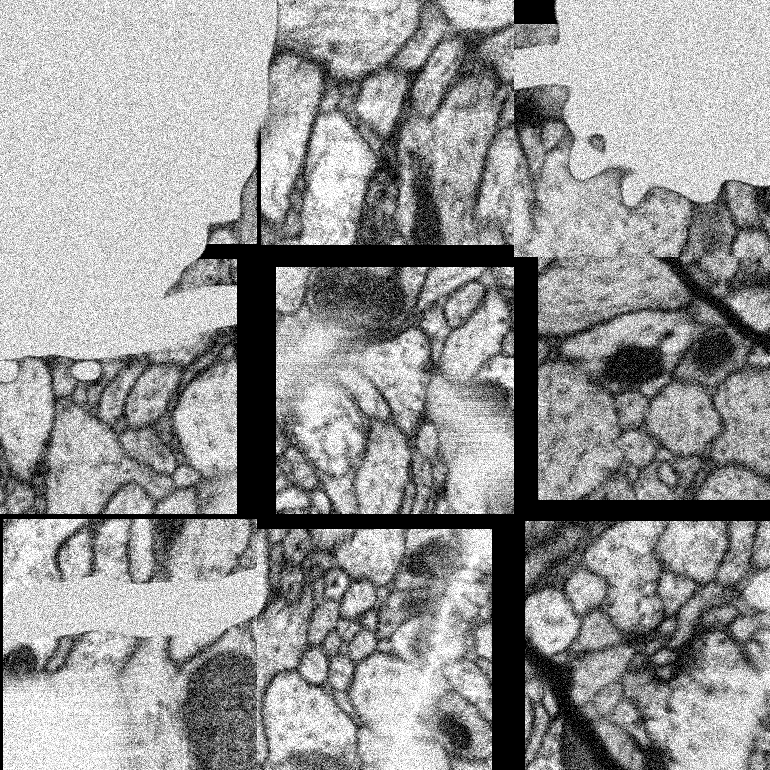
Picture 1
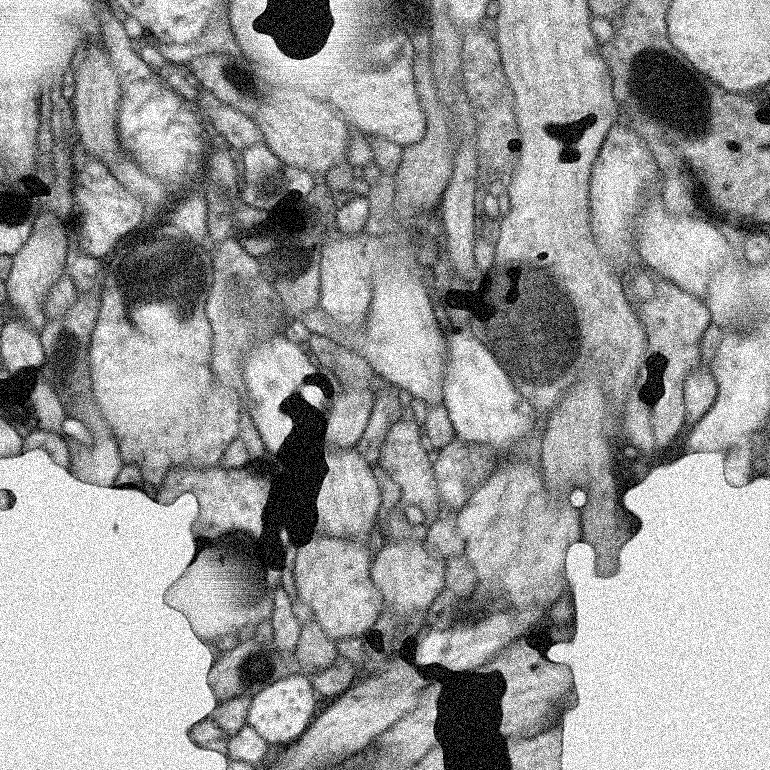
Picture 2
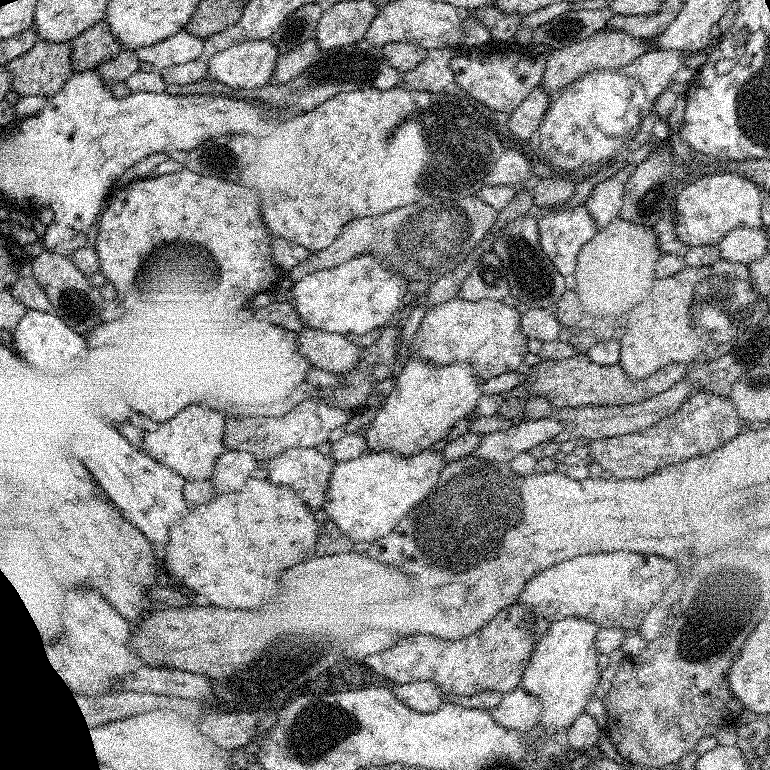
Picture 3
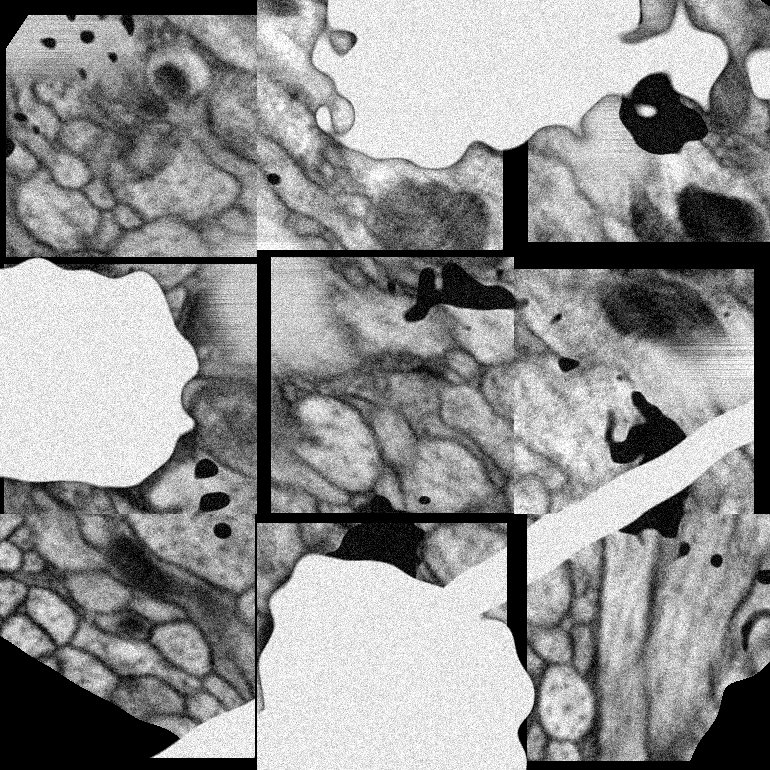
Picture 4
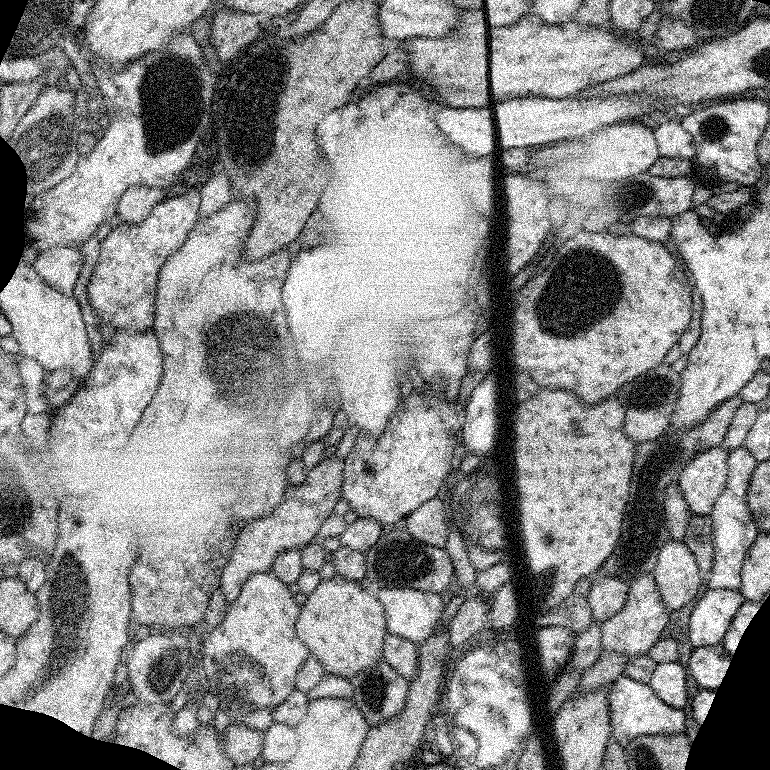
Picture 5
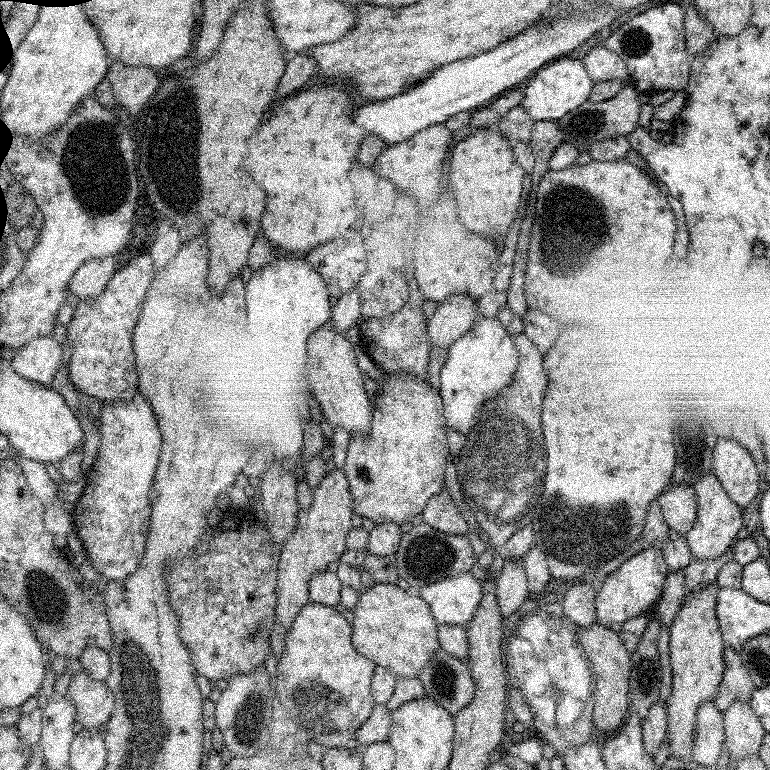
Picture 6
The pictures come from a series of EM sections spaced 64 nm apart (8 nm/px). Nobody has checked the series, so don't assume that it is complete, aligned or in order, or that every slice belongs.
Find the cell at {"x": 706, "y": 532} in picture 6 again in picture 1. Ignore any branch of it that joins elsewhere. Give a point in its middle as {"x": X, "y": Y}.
{"x": 481, "y": 338}

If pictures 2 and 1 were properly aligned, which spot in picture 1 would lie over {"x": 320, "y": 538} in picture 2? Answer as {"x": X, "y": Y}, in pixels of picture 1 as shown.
{"x": 764, "y": 465}

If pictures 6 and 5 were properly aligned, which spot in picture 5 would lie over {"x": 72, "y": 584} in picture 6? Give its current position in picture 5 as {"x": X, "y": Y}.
{"x": 32, "y": 485}

